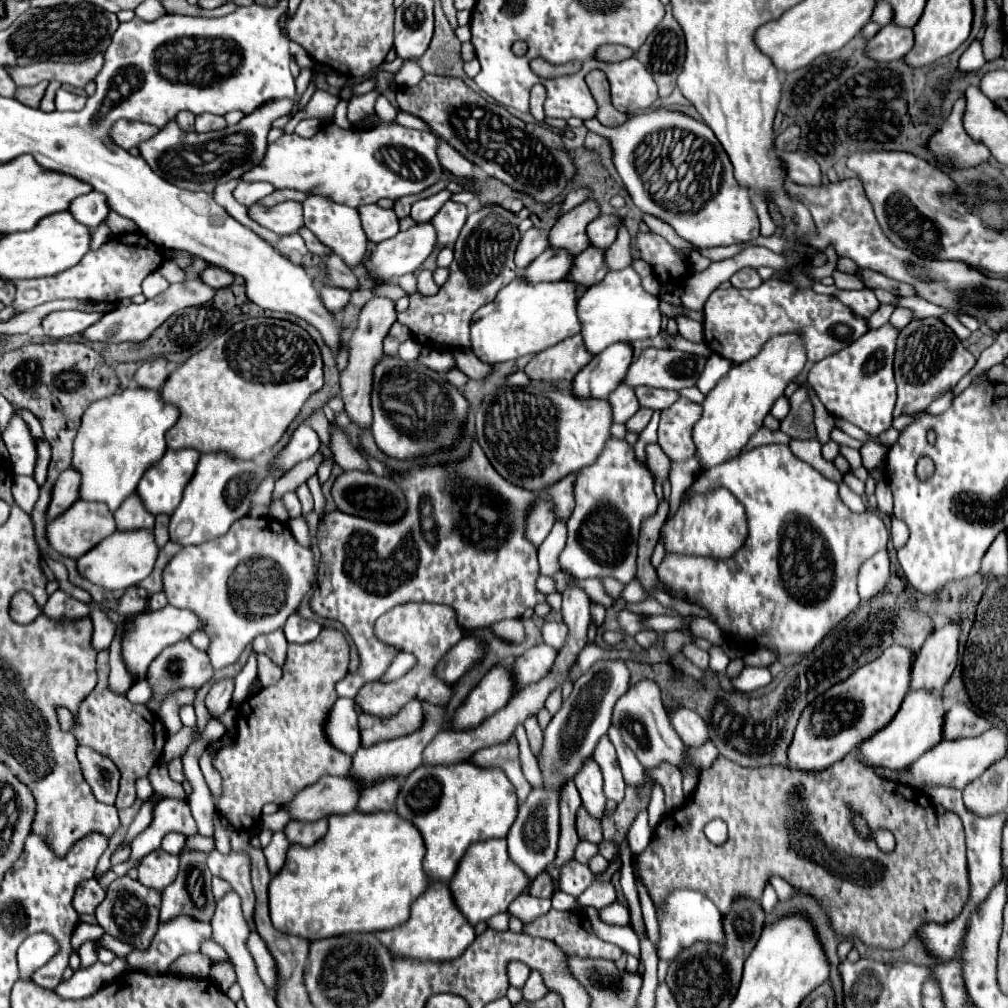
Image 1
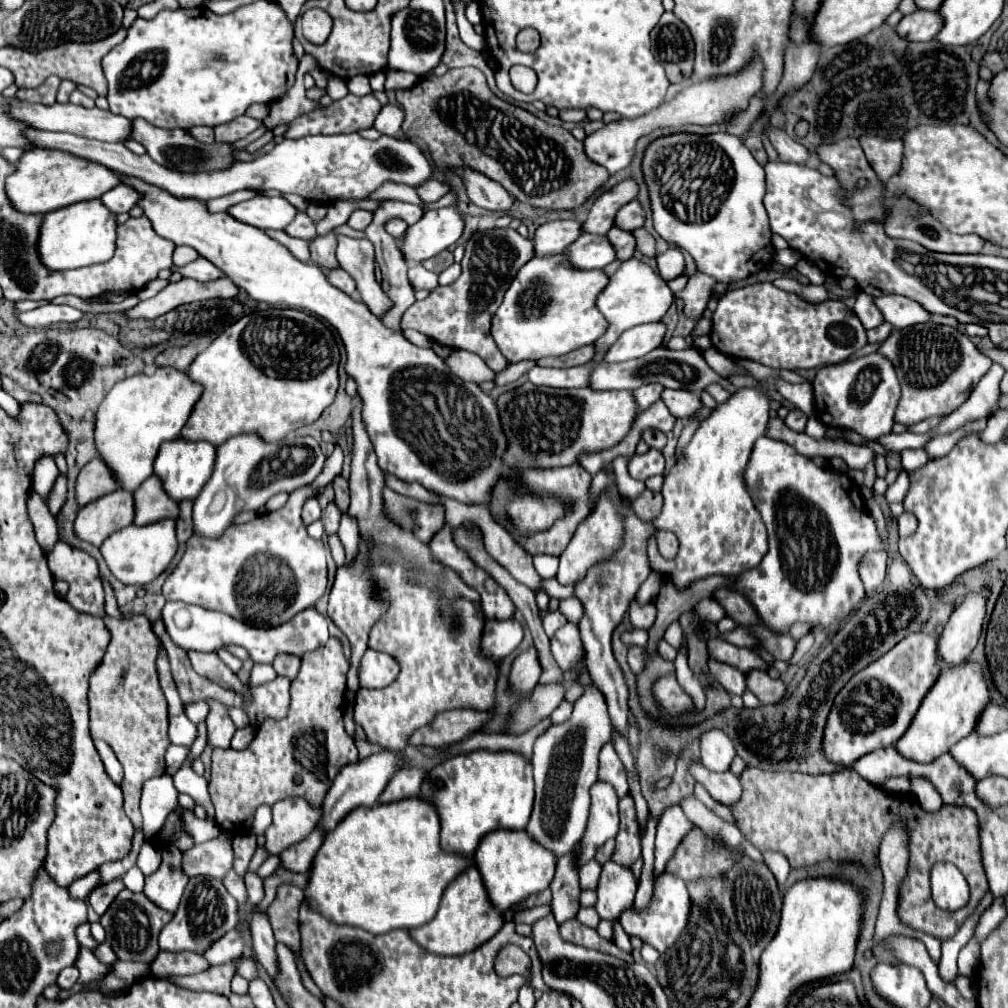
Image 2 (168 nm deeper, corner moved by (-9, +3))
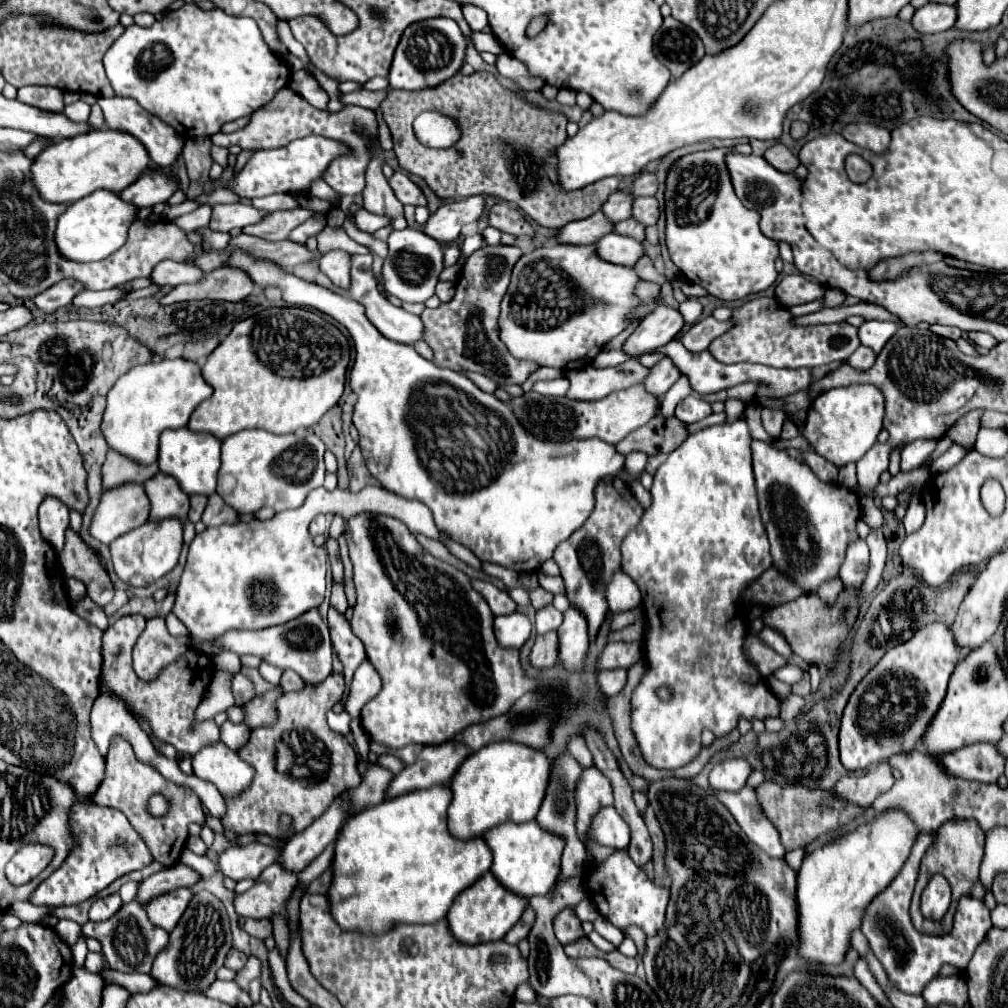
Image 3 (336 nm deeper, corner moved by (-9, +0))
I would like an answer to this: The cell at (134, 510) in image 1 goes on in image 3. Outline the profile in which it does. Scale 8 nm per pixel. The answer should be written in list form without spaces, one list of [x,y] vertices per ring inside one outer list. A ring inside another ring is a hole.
[[[161,471],[155,477],[147,479],[143,487],[151,501],[151,519],[159,521],[165,517],[177,517],[185,521],[185,543],[189,545],[195,537],[195,525],[187,521],[189,495],[179,489],[179,483],[171,475]]]

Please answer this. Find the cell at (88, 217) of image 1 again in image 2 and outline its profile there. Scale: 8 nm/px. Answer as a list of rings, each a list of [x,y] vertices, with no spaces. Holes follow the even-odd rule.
[[[119,184],[119,186],[111,188],[107,194],[103,194],[99,200],[101,200],[107,208],[111,208],[113,214],[121,214],[121,212],[129,212],[129,210],[137,204],[139,198],[141,198],[141,196],[139,196],[133,188]]]

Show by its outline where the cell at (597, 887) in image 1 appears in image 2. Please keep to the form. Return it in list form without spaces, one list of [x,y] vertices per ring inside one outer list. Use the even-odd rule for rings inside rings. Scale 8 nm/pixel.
[[[605,862],[597,884],[595,910],[601,918],[619,918],[619,914],[633,904],[637,880],[629,868],[615,862]]]

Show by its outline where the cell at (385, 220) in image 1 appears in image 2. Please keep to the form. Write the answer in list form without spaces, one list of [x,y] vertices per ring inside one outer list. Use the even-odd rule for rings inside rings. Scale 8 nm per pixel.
[[[393,218],[391,222],[387,222],[387,234],[391,234],[393,238],[399,238],[399,236],[403,236],[403,232],[407,230],[407,222],[403,222],[403,220],[399,220],[399,218]]]

